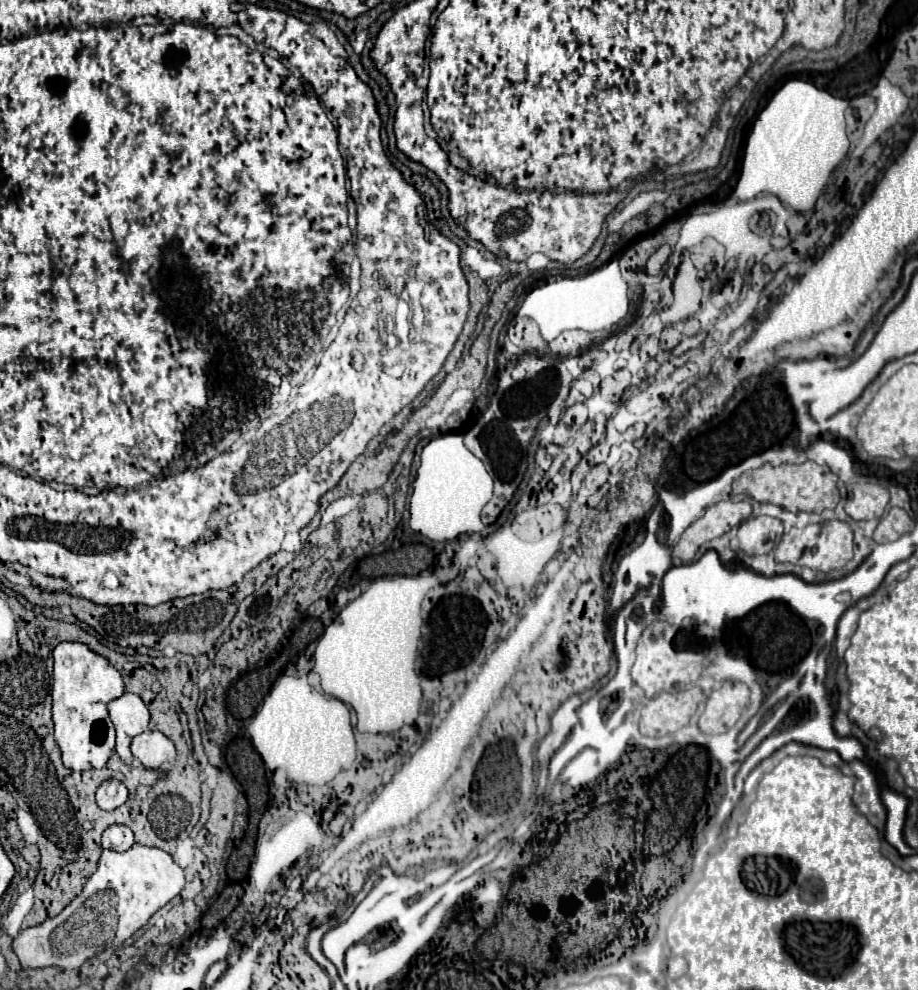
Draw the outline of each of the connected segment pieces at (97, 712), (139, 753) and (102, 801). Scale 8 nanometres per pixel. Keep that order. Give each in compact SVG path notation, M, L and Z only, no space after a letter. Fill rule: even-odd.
M59 642L53 650L53 680L55 742L61 748L61 760L65 768L103 768L115 750L115 726L105 710L111 700L125 692L121 674L115 670L115 666L111 666L107 658L95 654L87 644ZM69 678L75 680L69 682Z
M147 730L132 740L131 751L138 761L150 768L174 763L176 749L173 742L159 731Z
M119 780L103 782L103 786L99 786L97 790L97 806L103 810L115 810L125 802L125 798L121 798L123 794L125 794L125 786Z

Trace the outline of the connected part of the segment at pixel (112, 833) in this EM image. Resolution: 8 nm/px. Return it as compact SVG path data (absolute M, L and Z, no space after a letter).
M119 824L107 828L107 830L103 832L103 838L101 838L103 848L115 850L115 852L125 852L125 850L129 850L129 848L133 846L133 842L135 842L135 838L133 838L131 828L119 826Z

